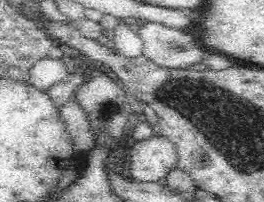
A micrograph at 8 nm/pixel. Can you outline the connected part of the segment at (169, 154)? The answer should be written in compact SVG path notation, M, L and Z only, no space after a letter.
M163 133L136 141L131 149L129 171L136 182L158 181L179 163L176 144Z

